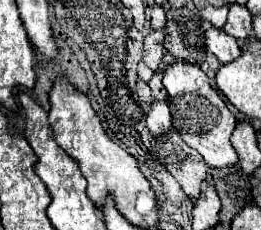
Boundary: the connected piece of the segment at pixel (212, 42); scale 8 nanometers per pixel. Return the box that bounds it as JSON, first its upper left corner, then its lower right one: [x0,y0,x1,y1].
[206,28,242,64]

